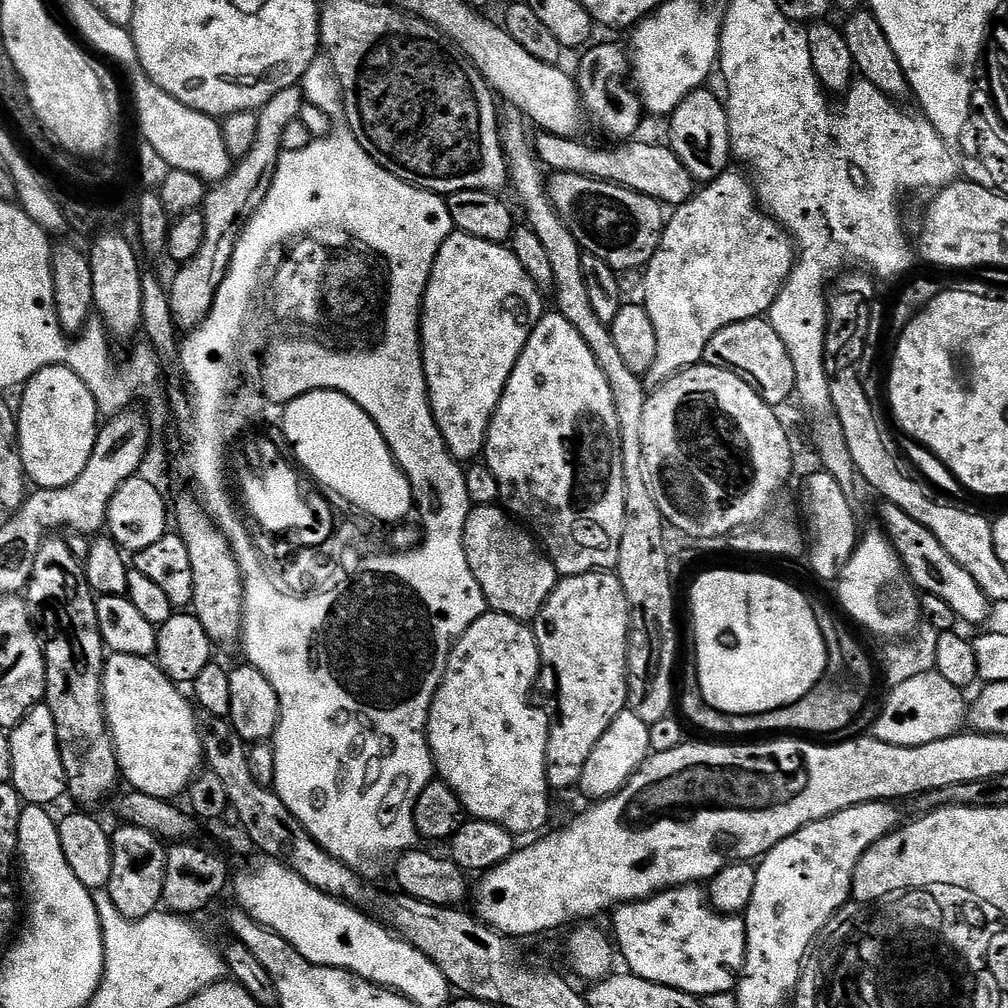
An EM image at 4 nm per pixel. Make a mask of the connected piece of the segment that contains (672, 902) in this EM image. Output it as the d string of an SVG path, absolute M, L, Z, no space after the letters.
M682 884L679 888L670 888L663 892L657 892L654 896L649 896L647 900L633 900L629 904L619 905L615 909L612 924L616 927L614 932L614 942L620 947L620 952L624 955L624 960L628 963L627 971L634 976L641 976L655 984L677 988L680 992L688 992L691 996L703 998L713 996L719 992L730 992L737 987L738 981L744 970L744 956L746 954L746 930L744 929L743 919L736 914L725 914L716 911L712 906L711 899L703 887L696 884Z

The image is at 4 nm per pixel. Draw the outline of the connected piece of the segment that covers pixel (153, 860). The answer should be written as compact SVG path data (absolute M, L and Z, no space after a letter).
M120 826L110 836L112 842L112 869L107 892L118 906L118 914L127 920L146 918L151 912L161 907L164 899L164 879L166 878L166 862L168 848L165 841L145 828Z

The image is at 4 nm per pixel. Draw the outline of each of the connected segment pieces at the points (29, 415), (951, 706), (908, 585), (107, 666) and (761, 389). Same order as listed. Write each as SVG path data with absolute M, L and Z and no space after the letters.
M50 364L38 370L27 384L23 385L24 397L18 404L18 427L20 430L20 453L24 463L24 475L29 481L33 480L36 488L65 488L70 486L86 470L86 462L90 462L90 454L96 445L97 393L86 388L83 375L62 365Z
M933 670L930 672L923 672L922 674L914 674L913 676L903 677L903 679L899 682L901 684L894 685L892 693L885 698L884 705L881 706L880 713L876 716L876 725L870 729L871 735L875 737L875 739L886 742L890 746L926 746L930 742L938 742L942 738L950 738L951 736L955 736L961 731L961 729L963 729L960 727L962 727L963 724L966 724L966 717L970 712L969 701L967 699L964 701L965 693L958 686L953 686L947 678L942 678L942 674L940 672Z
M883 531L880 532L868 532L865 536L863 533L857 539L856 549L838 577L840 604L848 611L850 619L857 620L874 635L900 640L903 636L911 637L921 627L920 596L895 545Z
M117 652L109 655L104 661L104 678L102 681L102 701L104 703L104 719L108 724L108 731L112 736L112 746L116 751L116 761L120 764L120 775L126 781L129 780L131 787L135 791L142 794L150 794L159 800L172 800L176 795L183 793L187 789L188 783L192 781L193 776L201 771L202 761L204 760L204 747L200 741L200 731L196 725L197 713L194 711L193 705L190 703L189 697L183 696L181 689L173 684L168 675L160 669L160 665L156 663L155 659L146 656L131 656L130 654L122 654Z
M764 318L734 322L718 330L718 334L714 334L706 346L703 363L730 370L730 374L738 374L746 386L750 386L767 404L773 406L781 406L788 399L791 401L796 391L790 350L786 350L786 342L778 338L774 326Z

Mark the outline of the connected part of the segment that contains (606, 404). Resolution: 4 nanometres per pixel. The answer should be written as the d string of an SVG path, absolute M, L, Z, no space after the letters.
M549 311L534 326L506 382L506 390L498 402L496 413L492 415L492 421L488 427L488 441L484 444L482 456L494 474L494 478L498 478L499 503L517 521L527 525L531 535L542 545L543 551L561 577L615 569L618 562L618 550L622 546L624 511L626 510L624 471L622 470L622 434L618 426L618 410L614 408L614 394L610 392L610 382L606 380L602 366L598 366L594 354L590 354L590 346L586 346L582 334L578 334L578 330L574 330L574 326L570 326L570 322L566 322L566 318L562 318L559 312Z

